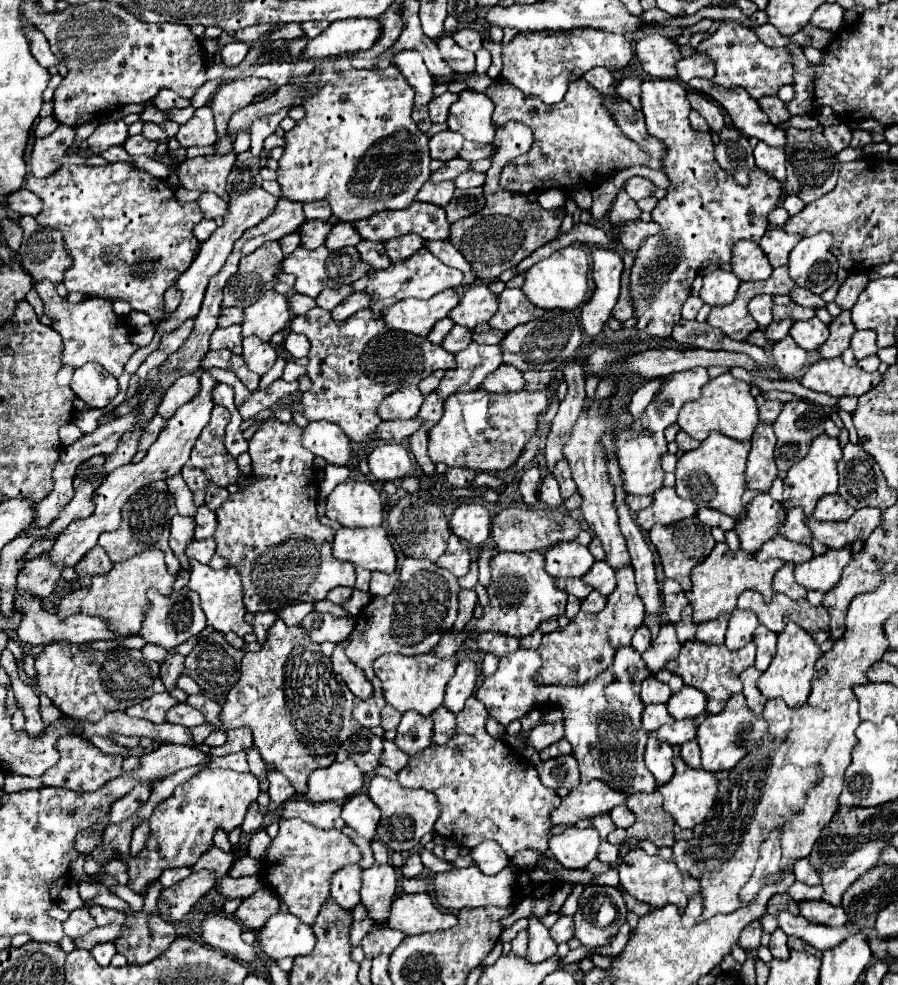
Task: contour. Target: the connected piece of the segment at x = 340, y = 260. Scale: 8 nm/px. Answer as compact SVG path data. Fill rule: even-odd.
M320 246L316 250L296 248L288 258L282 260L282 270L296 276L296 284L294 284L296 292L316 298L324 288L342 288L342 286L348 286L348 284L360 280L362 276L366 276L372 270L372 266L364 264L360 252L356 252L354 246L340 248L336 252L332 252L326 246Z

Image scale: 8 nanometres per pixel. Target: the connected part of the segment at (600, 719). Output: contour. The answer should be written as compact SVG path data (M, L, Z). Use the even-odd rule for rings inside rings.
M620 646L614 654L612 664L600 672L600 676L580 684L580 686L540 686L534 676L542 666L542 658L536 650L518 648L508 656L500 658L498 670L482 682L476 690L490 716L502 726L512 720L520 720L530 710L550 710L560 708L566 722L566 740L574 746L574 756L580 764L580 780L590 782L594 778L612 784L612 788L624 790L628 796L634 792L652 792L656 780L652 772L644 766L644 748L648 732L640 722L644 704L640 700L640 684L650 676L640 652L630 646Z

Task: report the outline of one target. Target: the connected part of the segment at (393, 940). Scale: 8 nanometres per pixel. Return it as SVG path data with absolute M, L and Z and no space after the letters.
M374 926L362 940L362 948L364 948L364 954L368 958L374 958L376 954L392 954L400 942L406 938L404 932L396 932L396 930L390 930L390 928L380 928L380 926Z

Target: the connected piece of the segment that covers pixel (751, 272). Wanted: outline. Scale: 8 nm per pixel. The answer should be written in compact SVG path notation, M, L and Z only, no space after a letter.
M740 240L734 244L730 264L732 272L740 280L768 280L772 274L772 266L768 264L764 250L750 240Z

